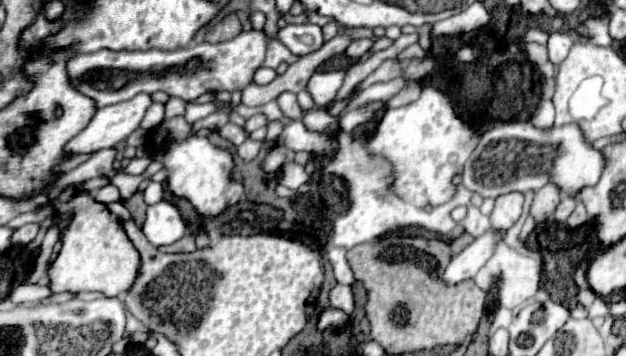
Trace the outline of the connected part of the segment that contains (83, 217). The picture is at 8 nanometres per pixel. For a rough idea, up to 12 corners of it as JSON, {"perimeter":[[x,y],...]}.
{"perimeter":[[78,186],[50,202],[62,248],[48,288],[120,296],[140,256]]}

